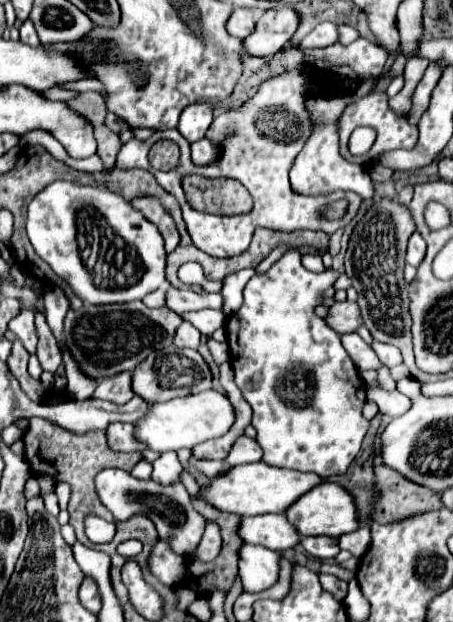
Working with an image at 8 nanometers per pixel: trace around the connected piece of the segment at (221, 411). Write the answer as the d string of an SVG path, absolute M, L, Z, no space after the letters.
M205 390L201 394L193 394L189 398L173 398L163 404L153 404L151 412L137 422L137 438L147 442L151 450L169 452L179 448L191 448L197 442L205 442L209 438L217 438L225 434L235 422L235 410L229 402L227 394L217 390Z

